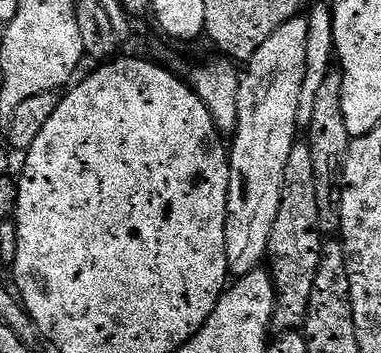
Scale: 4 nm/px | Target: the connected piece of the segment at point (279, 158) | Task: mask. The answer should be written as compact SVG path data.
M296 18L285 22L279 29L269 38L265 38L265 42L261 42L261 46L257 50L257 54L253 54L251 59L246 61L245 71L242 73L239 82L239 121L235 125L233 138L235 145L232 143L229 148L229 159L231 161L231 173L229 174L229 190L227 191L227 221L225 222L225 246L227 247L227 270L232 277L238 278L249 274L254 268L260 267L264 263L265 257L268 255L270 246L270 235L273 234L273 226L277 220L277 212L281 205L282 183L285 181L285 162L289 162L289 154L295 148L297 137L295 137L295 127L299 124L299 107L305 104L303 94L303 83L307 77L307 39L309 38L310 23L306 19Z

